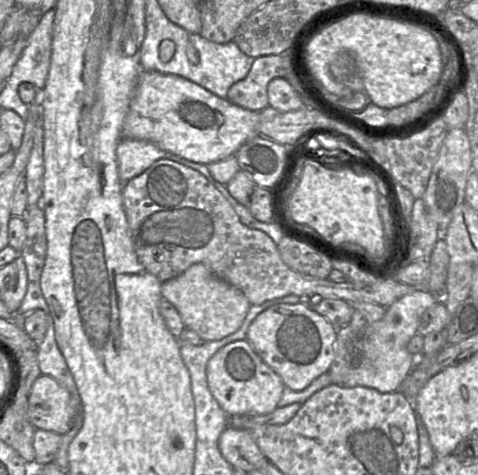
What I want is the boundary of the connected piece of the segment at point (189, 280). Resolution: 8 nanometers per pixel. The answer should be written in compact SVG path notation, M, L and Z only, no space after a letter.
M195 263L179 276L164 282L161 294L177 309L185 328L196 332L204 342L221 340L239 330L251 306L240 289L215 276L203 263Z

